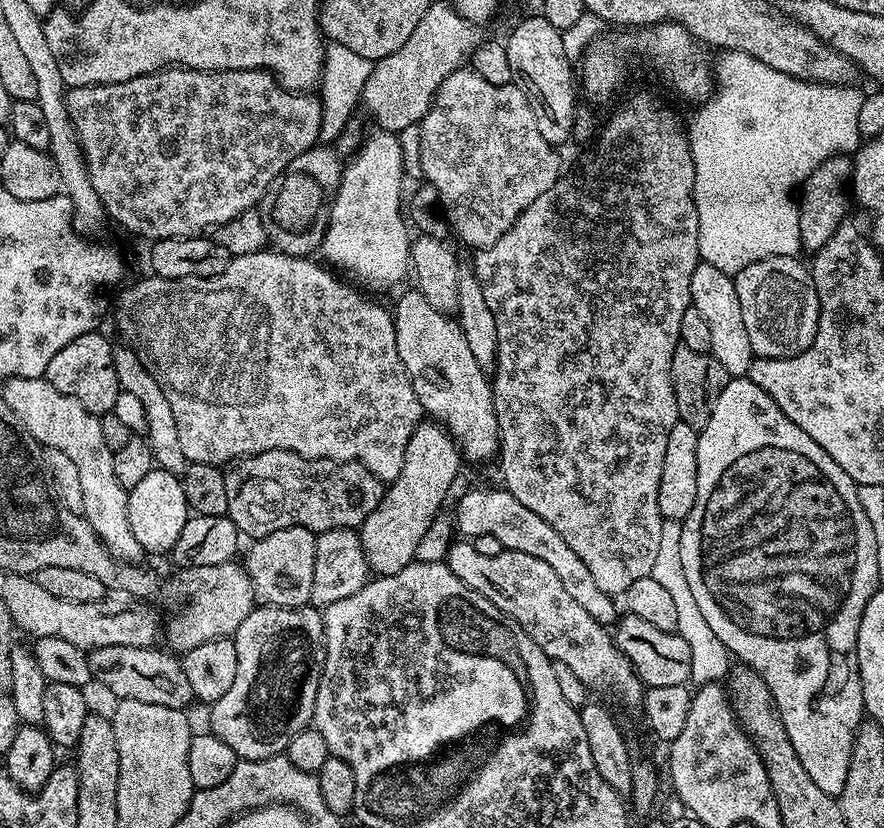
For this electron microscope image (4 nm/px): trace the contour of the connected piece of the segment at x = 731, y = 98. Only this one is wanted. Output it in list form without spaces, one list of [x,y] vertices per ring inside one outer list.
[[[721,51],[720,56],[714,63],[714,94],[709,96],[707,100],[703,101],[699,105],[700,108],[692,116],[692,124],[687,125],[686,131],[688,134],[688,141],[692,147],[692,157],[694,158],[694,170],[696,171],[696,177],[694,178],[694,206],[698,210],[698,246],[700,247],[700,258],[701,261],[710,266],[718,266],[718,270],[727,272],[729,274],[735,274],[741,272],[746,266],[750,266],[750,262],[762,262],[762,258],[774,258],[775,256],[796,256],[801,251],[800,246],[800,235],[798,234],[798,200],[794,193],[803,185],[804,181],[807,180],[808,176],[816,169],[819,164],[826,162],[826,158],[831,156],[839,156],[841,154],[852,154],[859,149],[862,143],[862,137],[858,130],[858,113],[862,106],[862,102],[865,98],[863,91],[859,92],[859,87],[856,86],[845,86],[842,84],[815,84],[812,80],[799,80],[794,78],[790,74],[784,74],[782,70],[774,70],[770,66],[766,66],[766,62],[758,62],[758,58],[754,58],[750,54],[742,54],[741,52],[727,52]]]

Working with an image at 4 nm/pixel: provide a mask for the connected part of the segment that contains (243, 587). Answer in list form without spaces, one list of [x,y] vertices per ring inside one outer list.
[[[229,562],[218,566],[182,568],[175,574],[177,575],[176,590],[180,595],[188,596],[188,601],[181,606],[180,612],[174,613],[169,618],[168,624],[166,620],[163,625],[162,636],[165,641],[168,639],[167,647],[173,653],[183,654],[194,650],[194,646],[202,646],[202,642],[235,637],[238,626],[242,626],[242,622],[246,622],[246,618],[252,613],[253,607],[257,603],[248,571],[239,563]]]

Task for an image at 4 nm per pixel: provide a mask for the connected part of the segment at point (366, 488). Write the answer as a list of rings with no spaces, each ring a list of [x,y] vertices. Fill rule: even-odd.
[[[266,450],[253,456],[241,456],[224,472],[224,481],[226,482],[226,506],[228,507],[228,517],[234,522],[234,526],[245,537],[259,538],[274,534],[274,530],[286,530],[286,526],[302,526],[306,530],[317,534],[326,530],[338,530],[339,528],[359,529],[364,519],[378,506],[378,502],[384,496],[385,485],[366,466],[357,464],[355,460],[311,460],[305,456],[294,454],[290,450]]]

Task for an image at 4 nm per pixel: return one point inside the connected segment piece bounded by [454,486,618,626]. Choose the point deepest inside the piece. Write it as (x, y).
(494, 511)

